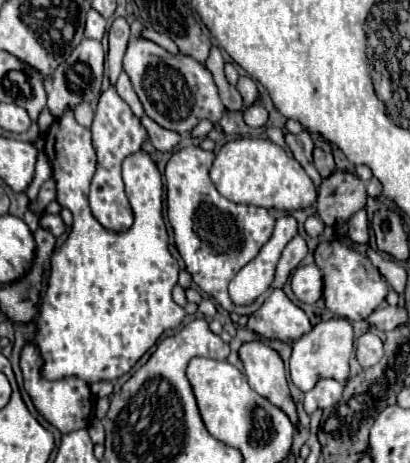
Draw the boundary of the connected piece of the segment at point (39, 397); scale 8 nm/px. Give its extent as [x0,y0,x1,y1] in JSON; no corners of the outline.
[20,345,92,433]

